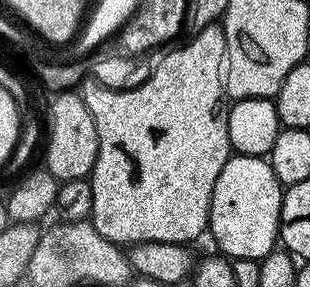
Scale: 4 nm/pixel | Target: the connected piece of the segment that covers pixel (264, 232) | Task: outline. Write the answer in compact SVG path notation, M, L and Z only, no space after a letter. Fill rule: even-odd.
M232 155L225 167L221 167L211 196L209 233L219 244L218 252L231 259L240 257L254 263L262 262L264 257L276 252L283 190L277 175L273 175L270 160Z

